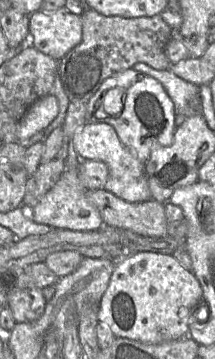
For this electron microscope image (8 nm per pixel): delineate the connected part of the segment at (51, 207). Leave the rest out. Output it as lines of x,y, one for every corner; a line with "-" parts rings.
66,170
55,185
31,210
31,218
39,224
49,225
58,229
75,231
95,231
103,225
103,219
98,209
87,199
87,189
79,178
79,171

